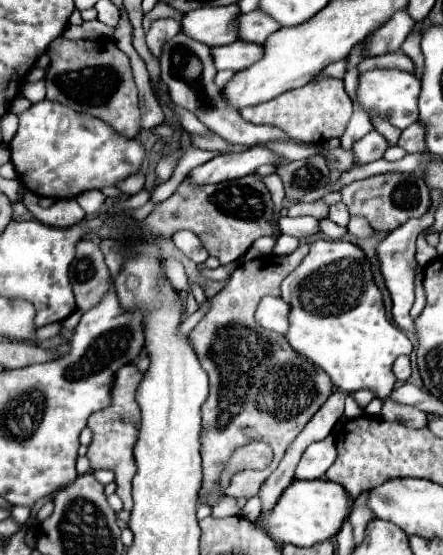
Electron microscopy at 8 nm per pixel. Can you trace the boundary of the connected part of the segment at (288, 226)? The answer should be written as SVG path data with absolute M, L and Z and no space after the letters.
M279 217L277 225L281 233L293 235L297 239L319 233L319 221L315 217Z

